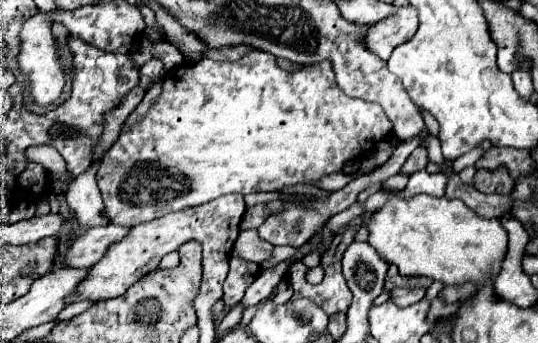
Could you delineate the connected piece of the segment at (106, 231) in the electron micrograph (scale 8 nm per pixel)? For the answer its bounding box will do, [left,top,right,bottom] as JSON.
[62,223,128,269]

